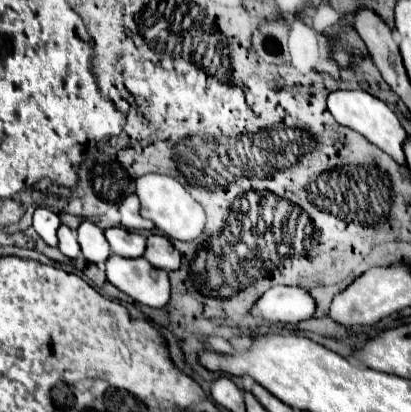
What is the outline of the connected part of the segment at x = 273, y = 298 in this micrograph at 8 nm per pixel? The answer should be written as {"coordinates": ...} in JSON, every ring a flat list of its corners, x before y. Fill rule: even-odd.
{"coordinates":[[273,286,253,306,251,314,263,314,267,322,301,322,311,318,315,302,307,290,297,286]]}

